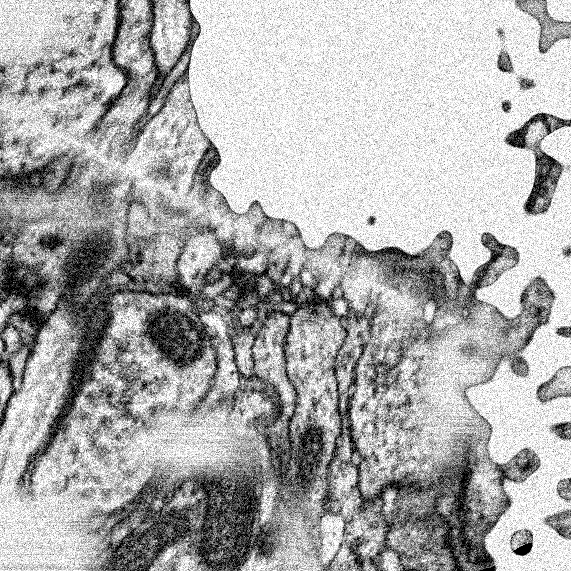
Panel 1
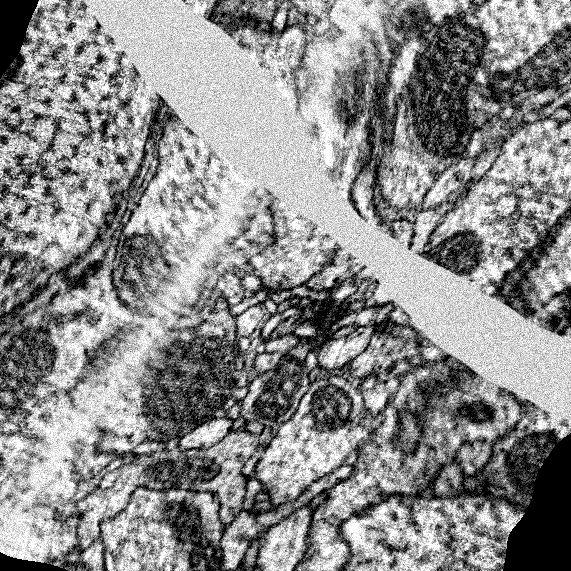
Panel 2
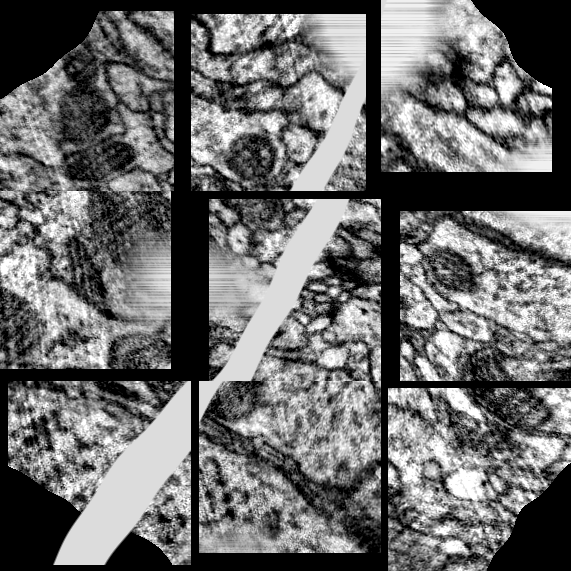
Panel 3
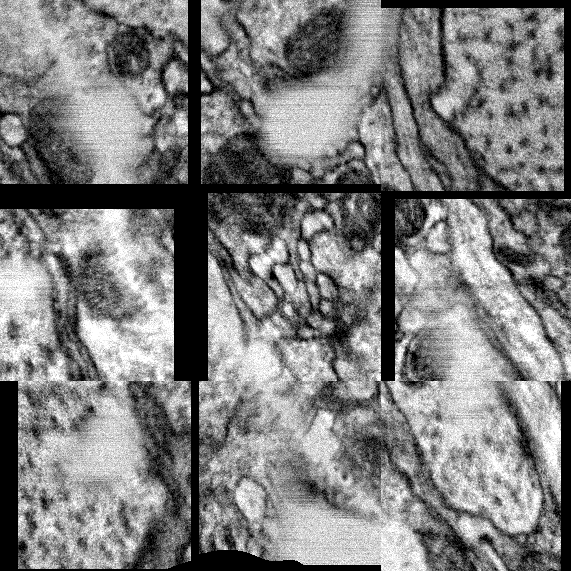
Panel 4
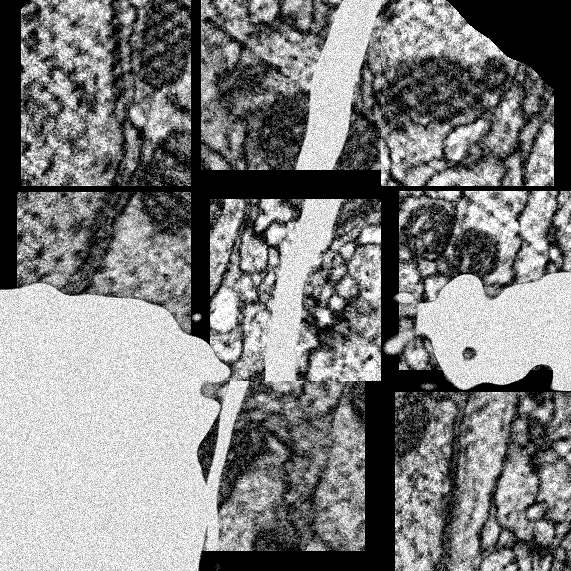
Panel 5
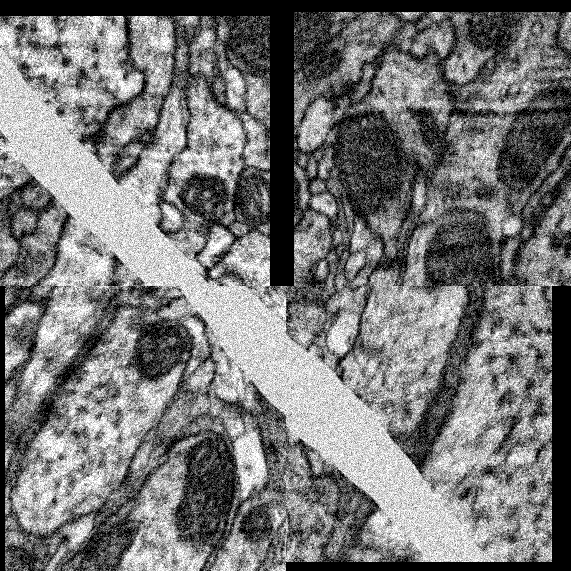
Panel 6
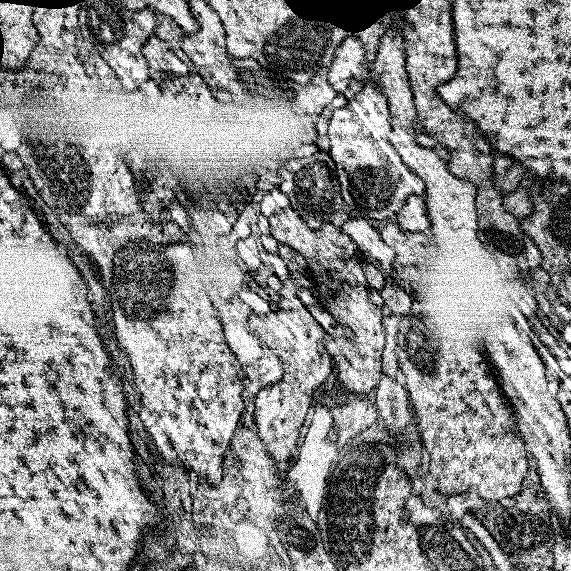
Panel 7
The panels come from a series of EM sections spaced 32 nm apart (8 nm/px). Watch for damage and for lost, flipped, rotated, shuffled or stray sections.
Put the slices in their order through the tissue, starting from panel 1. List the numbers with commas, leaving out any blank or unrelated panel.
1, 2, 3, 7, 4, 5, 6

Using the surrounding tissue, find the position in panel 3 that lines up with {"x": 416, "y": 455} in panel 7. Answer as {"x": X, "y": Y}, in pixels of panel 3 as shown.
{"x": 515, "y": 340}

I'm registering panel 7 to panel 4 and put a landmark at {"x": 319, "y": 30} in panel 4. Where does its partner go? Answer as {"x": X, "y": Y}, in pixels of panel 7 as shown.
{"x": 295, "y": 30}

